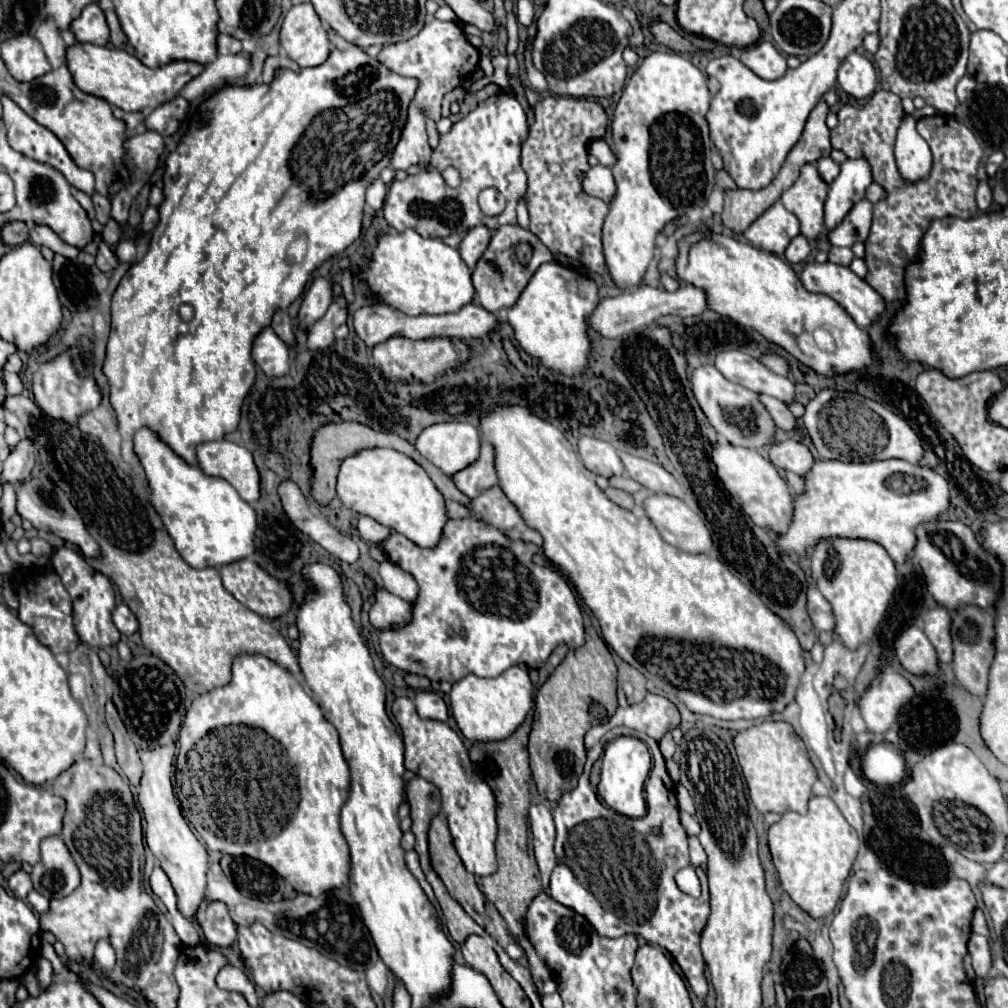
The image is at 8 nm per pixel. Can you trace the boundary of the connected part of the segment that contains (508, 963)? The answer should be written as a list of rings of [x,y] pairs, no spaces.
[[[500,960],[502,966],[522,984],[522,988],[524,990],[537,990],[536,986],[534,986],[534,982],[532,982],[532,976],[527,967],[522,964],[514,961],[514,960]]]

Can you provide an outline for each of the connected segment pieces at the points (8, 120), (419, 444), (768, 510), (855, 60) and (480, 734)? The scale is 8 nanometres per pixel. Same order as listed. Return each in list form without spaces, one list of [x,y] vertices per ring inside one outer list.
[[[2,94],[2,106],[4,106],[4,116],[2,116],[2,120],[4,120],[6,128],[8,128],[8,142],[10,142],[10,146],[12,146],[16,152],[20,152],[20,154],[24,154],[24,156],[28,156],[28,158],[34,158],[34,160],[38,160],[38,162],[44,162],[44,164],[50,164],[50,166],[58,168],[74,188],[82,190],[82,192],[88,194],[88,196],[94,194],[94,174],[88,172],[88,170],[78,168],[78,166],[72,162],[72,158],[68,156],[68,152],[66,152],[66,148],[62,146],[62,142],[60,142],[48,128],[40,126],[34,118],[30,118],[30,116],[28,116],[14,100],[10,100],[6,94]]]
[[[442,422],[428,426],[416,440],[416,450],[452,476],[480,456],[480,432],[472,424]]]
[[[726,442],[714,444],[712,460],[716,464],[716,474],[726,484],[728,492],[740,502],[742,510],[756,522],[756,526],[774,532],[778,536],[786,534],[788,526],[792,524],[792,490],[788,482],[780,476],[776,466],[772,466],[770,460],[762,458],[756,450],[730,446]]]
[[[852,52],[838,70],[838,84],[854,98],[868,98],[876,88],[876,70],[866,56]]]
[[[518,666],[508,668],[498,678],[478,678],[474,674],[468,674],[466,678],[458,680],[450,690],[450,706],[460,732],[468,740],[476,742],[506,740],[524,722],[532,704],[534,686],[528,678],[528,672]]]

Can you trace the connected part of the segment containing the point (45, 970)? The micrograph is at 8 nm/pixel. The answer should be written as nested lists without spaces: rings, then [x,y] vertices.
[[[40,958],[38,962],[38,972],[36,974],[37,980],[40,980],[40,986],[48,986],[54,980],[50,962],[46,958]]]

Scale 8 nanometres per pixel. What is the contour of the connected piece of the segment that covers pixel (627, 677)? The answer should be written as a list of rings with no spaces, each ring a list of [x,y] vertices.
[[[614,656],[614,660],[616,660],[616,666],[618,666],[618,684],[620,684],[620,688],[624,690],[628,702],[630,702],[630,704],[642,702],[644,696],[648,694],[644,674],[640,674],[636,668],[628,666],[628,664],[626,664],[624,660],[620,660],[618,656]]]

